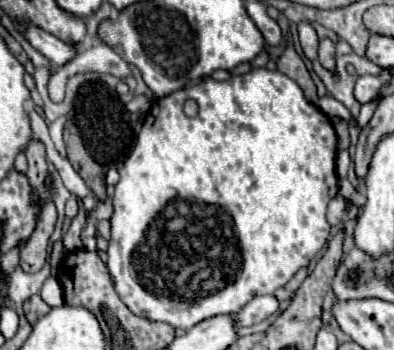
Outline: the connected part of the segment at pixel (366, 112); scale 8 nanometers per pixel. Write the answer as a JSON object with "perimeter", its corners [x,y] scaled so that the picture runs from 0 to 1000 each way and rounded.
{"perimeter":[[[939,289],[939,294],[919,300],[914,329],[898,340],[898,351],[904,351],[904,363],[909,363],[909,369],[919,369],[919,363],[924,363],[924,357],[939,346],[939,334],[944,334],[944,323],[949,323],[954,300],[959,300],[959,289]]]}

